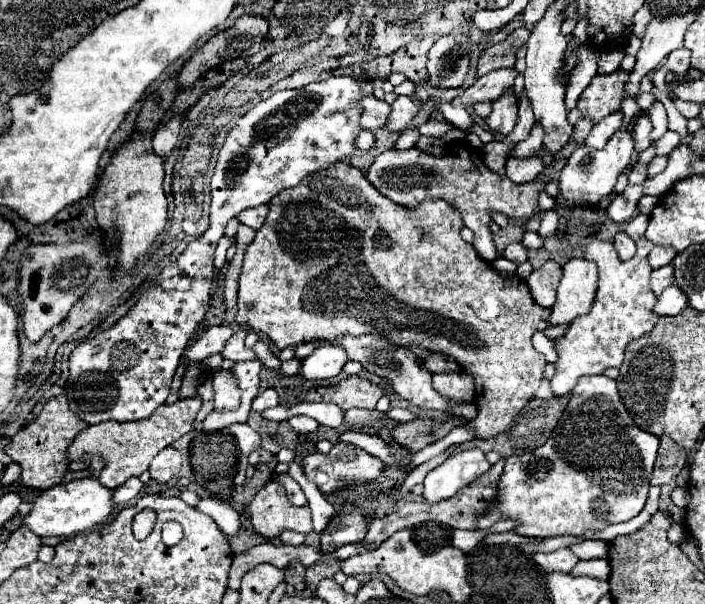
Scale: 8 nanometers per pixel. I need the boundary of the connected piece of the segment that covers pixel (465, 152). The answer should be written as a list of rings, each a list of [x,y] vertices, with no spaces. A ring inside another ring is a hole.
[[[467,141],[447,147],[449,151],[443,157],[433,157],[419,149],[383,151],[373,165],[367,169],[367,179],[373,187],[379,189],[385,197],[393,199],[403,207],[417,207],[423,199],[445,199],[455,205],[463,217],[465,227],[469,227],[475,235],[473,247],[485,261],[495,261],[495,245],[491,239],[489,223],[491,211],[499,211],[507,217],[533,217],[539,213],[537,197],[543,191],[541,181],[531,181],[525,185],[515,185],[507,177],[499,177],[489,171],[481,159],[481,153],[473,149]]]

